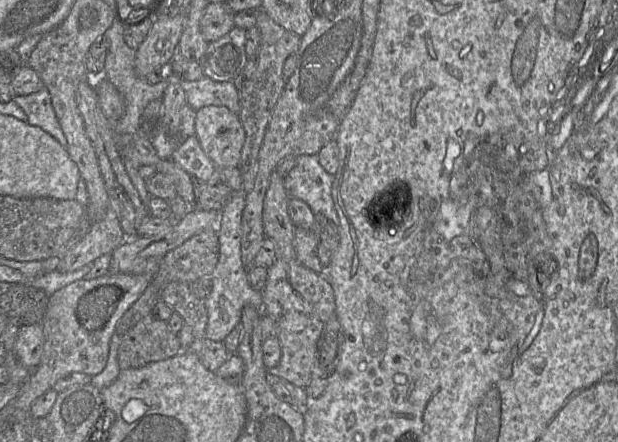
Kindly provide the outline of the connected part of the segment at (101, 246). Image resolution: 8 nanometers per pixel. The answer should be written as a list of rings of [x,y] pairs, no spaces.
[[[110,207],[103,219],[92,224],[88,233],[61,258],[56,270],[75,271],[93,263],[103,254],[111,254],[127,239],[121,223]]]

